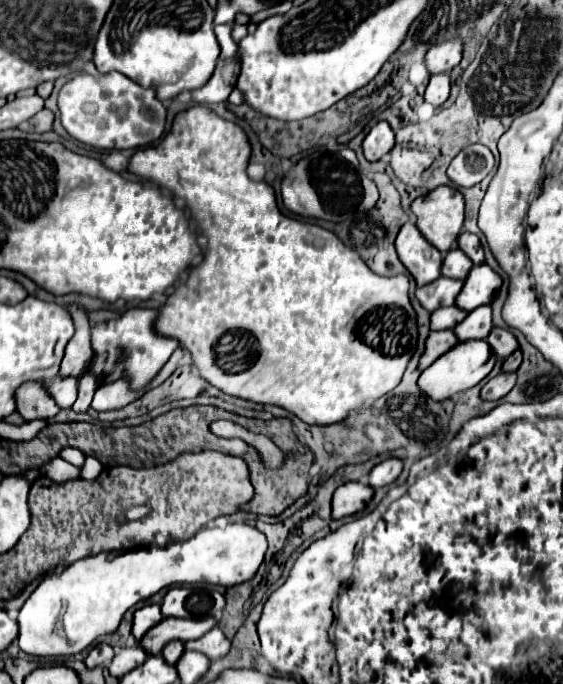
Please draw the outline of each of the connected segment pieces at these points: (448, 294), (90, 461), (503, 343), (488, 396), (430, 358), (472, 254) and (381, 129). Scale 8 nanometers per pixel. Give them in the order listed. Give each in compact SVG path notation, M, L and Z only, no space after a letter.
M440 276L438 280L422 286L416 290L416 298L420 300L420 304L434 312L436 308L440 306L452 306L456 296L460 294L464 282L462 280L454 280L454 278L448 278L448 276Z
M86 456L86 462L84 462L84 466L82 466L82 474L80 474L80 476L82 476L84 480L94 480L100 472L102 472L100 460L94 458L94 456Z
M494 328L486 340L490 342L494 354L500 356L500 358L506 358L506 356L510 356L514 350L518 350L518 340L516 340L516 336L514 336L510 330L504 330L504 328Z
M500 372L498 376L490 378L484 384L480 396L484 400L500 400L502 396L506 396L514 388L514 384L516 384L516 374L514 372Z
M440 330L440 332L430 332L426 340L426 350L420 358L420 370L428 368L436 358L440 358L444 352L454 348L458 344L458 338L454 330Z
M462 232L458 236L458 248L466 252L466 256L474 262L474 264L482 264L484 262L484 250L480 244L480 238L472 232Z
M378 122L376 126L372 126L372 130L366 134L364 142L362 142L362 152L366 156L366 160L376 162L380 160L384 154L388 154L388 150L394 146L394 132L390 128L388 122Z

